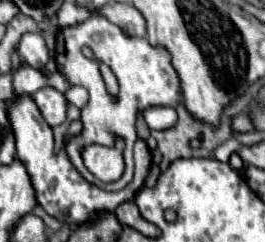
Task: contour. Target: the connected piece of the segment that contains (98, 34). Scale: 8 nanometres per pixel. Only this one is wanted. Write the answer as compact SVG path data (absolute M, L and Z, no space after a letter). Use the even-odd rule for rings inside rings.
M92 16L90 20L60 28L56 34L56 44L58 44L58 70L78 86L84 86L90 92L90 102L88 102L88 116L82 116L84 130L78 138L68 138L66 140L66 150L76 166L76 170L92 184L96 184L102 190L122 190L134 174L134 158L132 158L132 146L134 140L138 139L136 131L137 114L142 108L148 106L178 106L182 102L182 92L180 92L180 78L176 70L172 68L170 62L170 52L162 46L152 46L146 38L132 38L126 36L116 24L110 24L104 16ZM88 46L94 52L94 59L88 59L82 54L82 48ZM104 63L110 66L110 70L116 74L118 84L120 84L120 94L118 102L114 102L104 86L104 80L99 70L99 64ZM116 138L124 140L124 162L126 170L124 176L116 182L104 184L96 176L88 172L88 168L82 162L82 150L84 146L90 144L100 144L100 146L114 146Z

